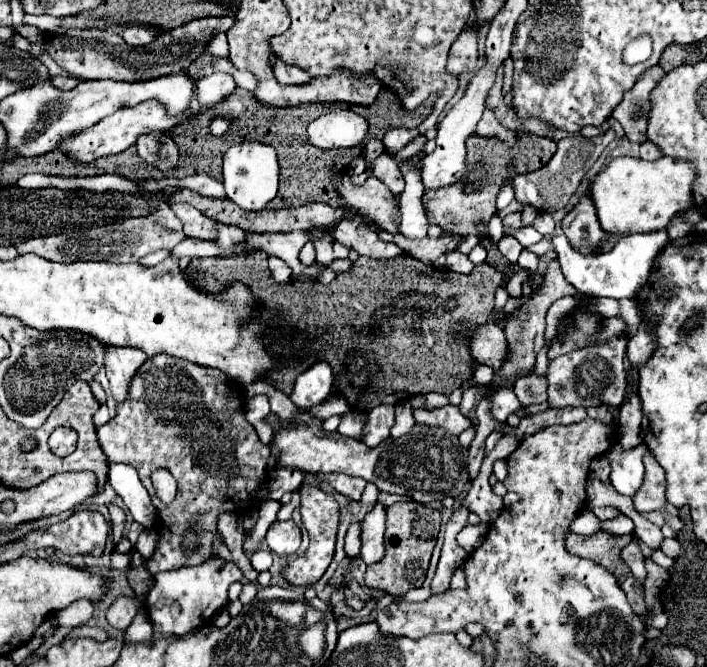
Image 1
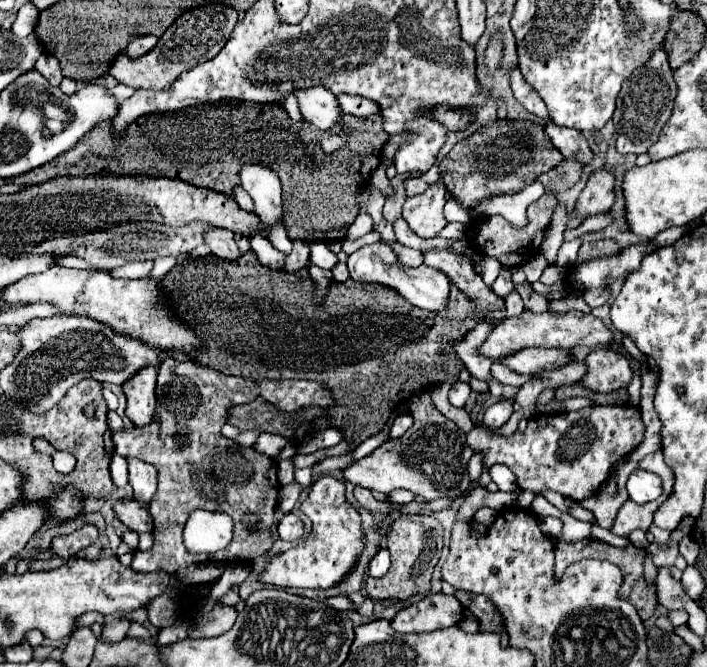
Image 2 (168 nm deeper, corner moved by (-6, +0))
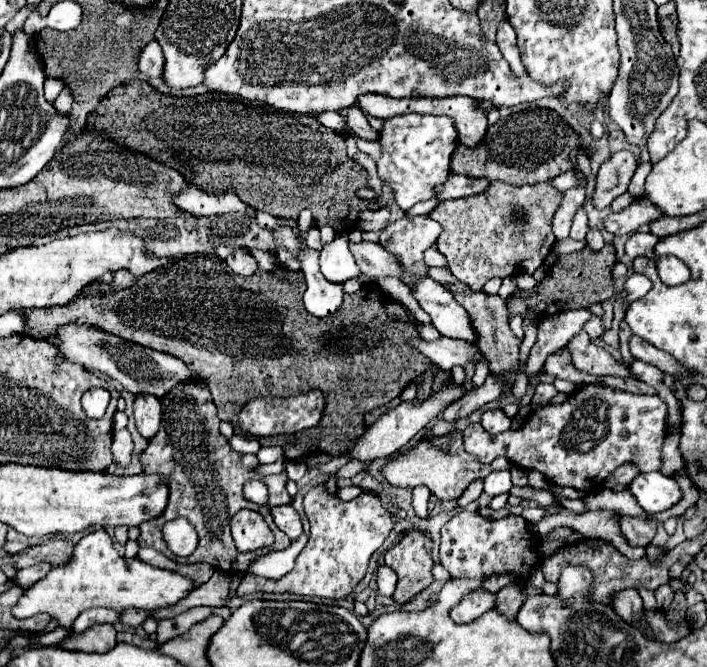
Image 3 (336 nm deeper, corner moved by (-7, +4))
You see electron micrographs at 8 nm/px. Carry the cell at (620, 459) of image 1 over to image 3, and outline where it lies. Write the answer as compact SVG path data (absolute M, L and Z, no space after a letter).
M640 473L628 489L634 493L638 505L646 513L662 513L670 507L674 507L682 499L682 489L678 487L674 477L656 473Z

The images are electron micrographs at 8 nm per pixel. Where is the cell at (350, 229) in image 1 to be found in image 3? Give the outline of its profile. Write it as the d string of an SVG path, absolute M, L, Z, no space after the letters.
M430 247L430 249L424 253L424 261L426 261L428 267L448 267L444 255L442 255L438 249L434 249L434 247Z

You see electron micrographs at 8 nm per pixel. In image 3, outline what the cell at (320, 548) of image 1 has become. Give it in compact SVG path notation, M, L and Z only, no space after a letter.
M318 485L306 493L304 513L310 519L310 541L296 557L294 569L278 581L270 581L266 577L246 573L236 589L238 597L248 597L252 593L296 593L296 595L316 595L316 597L326 597L326 599L344 599L362 581L372 553L384 543L384 539L388 537L388 533L394 527L394 515L382 505L377 496L365 491L354 501L344 503L338 499L338 495L330 495L324 489L324 485Z

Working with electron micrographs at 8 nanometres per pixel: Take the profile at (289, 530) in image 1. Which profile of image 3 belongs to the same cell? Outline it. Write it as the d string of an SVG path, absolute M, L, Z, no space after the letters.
M290 503L270 509L270 515L272 515L274 523L278 525L278 529L284 531L290 539L296 539L298 535L302 535L302 521Z

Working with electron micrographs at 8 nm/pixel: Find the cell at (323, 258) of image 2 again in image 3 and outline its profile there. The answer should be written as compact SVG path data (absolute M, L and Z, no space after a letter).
M346 237L334 239L320 251L320 271L330 283L344 283L348 279L358 279L360 285L372 283L372 279L358 269Z

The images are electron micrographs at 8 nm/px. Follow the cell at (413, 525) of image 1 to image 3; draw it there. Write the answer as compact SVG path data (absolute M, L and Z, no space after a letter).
M410 531L402 537L398 545L394 545L384 563L396 571L398 585L394 591L394 601L404 605L412 601L420 591L430 587L432 577L432 555L430 555L430 539L420 531Z

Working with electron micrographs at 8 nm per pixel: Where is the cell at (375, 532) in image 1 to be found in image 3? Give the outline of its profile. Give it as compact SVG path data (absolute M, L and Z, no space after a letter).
M382 565L382 567L378 569L376 583L378 583L380 593L382 593L382 595L386 595L386 597L390 597L390 595L394 593L394 589L396 589L396 573L394 573L390 567Z

